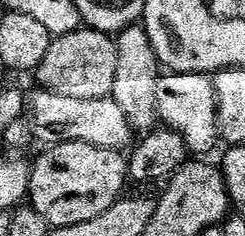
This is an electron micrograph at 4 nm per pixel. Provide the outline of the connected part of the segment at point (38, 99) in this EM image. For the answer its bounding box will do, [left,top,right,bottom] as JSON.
[28,90,132,152]

